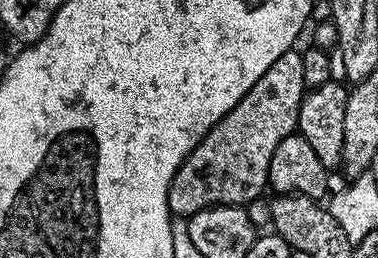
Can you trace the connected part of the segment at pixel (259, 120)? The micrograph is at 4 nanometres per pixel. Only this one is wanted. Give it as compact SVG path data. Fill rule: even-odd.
M297 49L284 52L231 112L226 113L210 130L208 136L185 158L169 186L169 210L175 217L189 218L214 205L248 206L261 197L269 185L272 155L285 136L298 128L298 105L308 87L304 84L304 60Z

